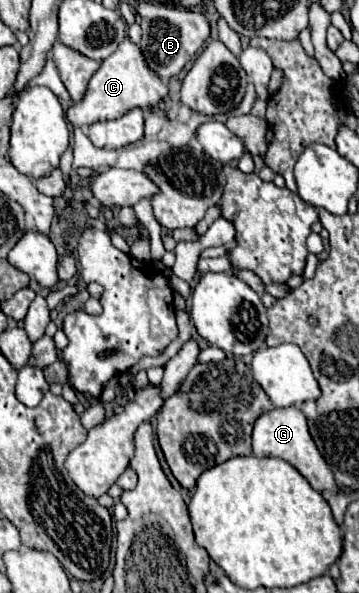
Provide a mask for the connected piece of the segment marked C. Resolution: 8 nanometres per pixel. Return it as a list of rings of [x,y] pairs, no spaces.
[[[124,38],[122,44],[114,54],[110,54],[106,60],[102,60],[100,68],[94,72],[94,76],[88,82],[88,90],[84,98],[78,104],[72,104],[66,110],[66,120],[72,126],[88,126],[102,120],[116,120],[118,116],[126,114],[130,108],[146,108],[162,102],[168,96],[168,86],[146,68],[146,62],[142,60],[140,48],[130,42],[130,38]]]

